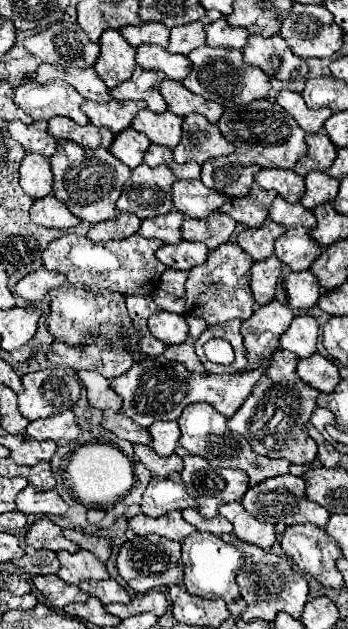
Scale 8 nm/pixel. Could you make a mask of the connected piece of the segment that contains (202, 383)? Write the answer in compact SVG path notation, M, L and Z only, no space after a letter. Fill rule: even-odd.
M159 356L159 358L143 358L135 362L131 370L121 374L119 378L113 378L111 386L123 398L121 412L129 416L131 420L135 420L139 426L149 428L153 422L159 422L159 420L177 420L183 408L193 402L211 404L225 418L231 418L237 412L237 408L245 402L245 398L251 394L255 382L263 374L265 370L257 368L253 372L199 376L189 372L183 364Z

